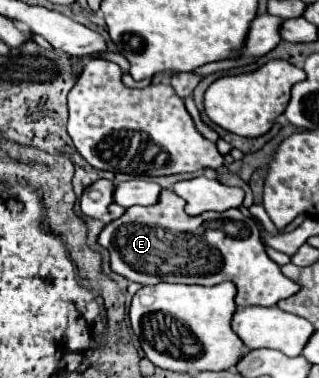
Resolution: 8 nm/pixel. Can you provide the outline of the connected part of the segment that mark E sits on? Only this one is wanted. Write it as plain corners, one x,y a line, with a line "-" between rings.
163,191
157,205
151,207
129,207
123,217
111,221
99,235
99,243
109,249
111,269
131,281
141,285
157,283
195,283
195,285
217,285
221,281
233,281
237,285
235,303
239,307
259,305
273,307
281,299
295,295
301,285
287,279
279,265
271,261
261,245
261,235
253,219
245,219
239,209
229,209
225,213
203,213
199,217
189,217
185,213
185,201
171,191

